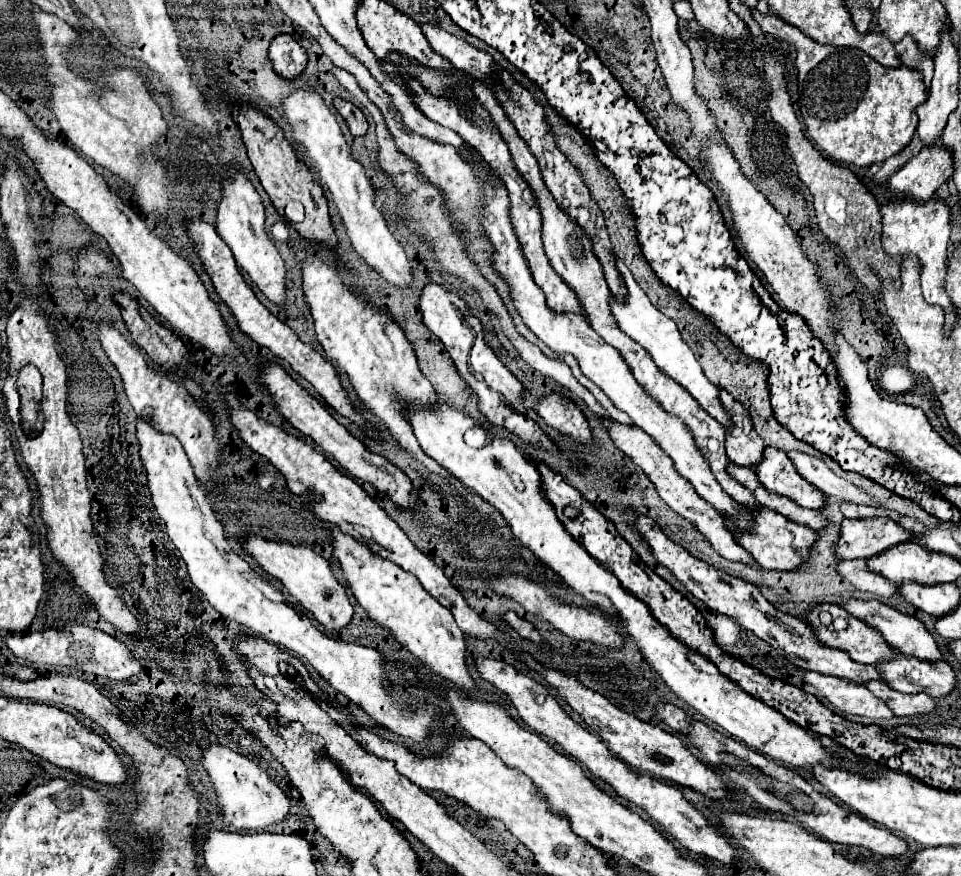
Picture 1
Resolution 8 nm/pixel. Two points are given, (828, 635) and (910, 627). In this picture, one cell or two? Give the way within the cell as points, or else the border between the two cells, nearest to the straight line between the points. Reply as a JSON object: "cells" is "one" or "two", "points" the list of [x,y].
{"cells":"two","points":[[849,614],[878,630],[885,639],[885,642],[894,649]]}

